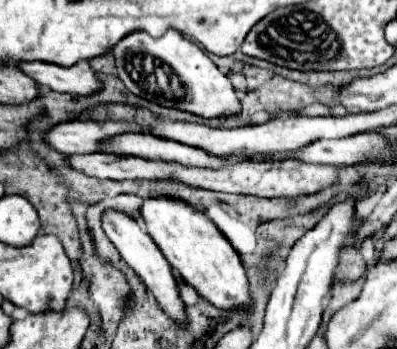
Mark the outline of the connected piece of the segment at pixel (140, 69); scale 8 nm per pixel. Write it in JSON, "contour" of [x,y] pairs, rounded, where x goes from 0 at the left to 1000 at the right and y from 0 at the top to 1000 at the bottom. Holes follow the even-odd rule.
{"contour":[[[423,80],[423,92],[403,109],[383,109],[373,92],[353,86],[327,92],[282,138],[282,160],[297,223],[343,275],[358,275],[403,304],[489,321],[514,338],[605,321],[605,287],[579,229],[544,195],[544,183],[499,126],[443,92],[443,80]],[[433,218],[448,223],[448,241],[433,241]]]}

